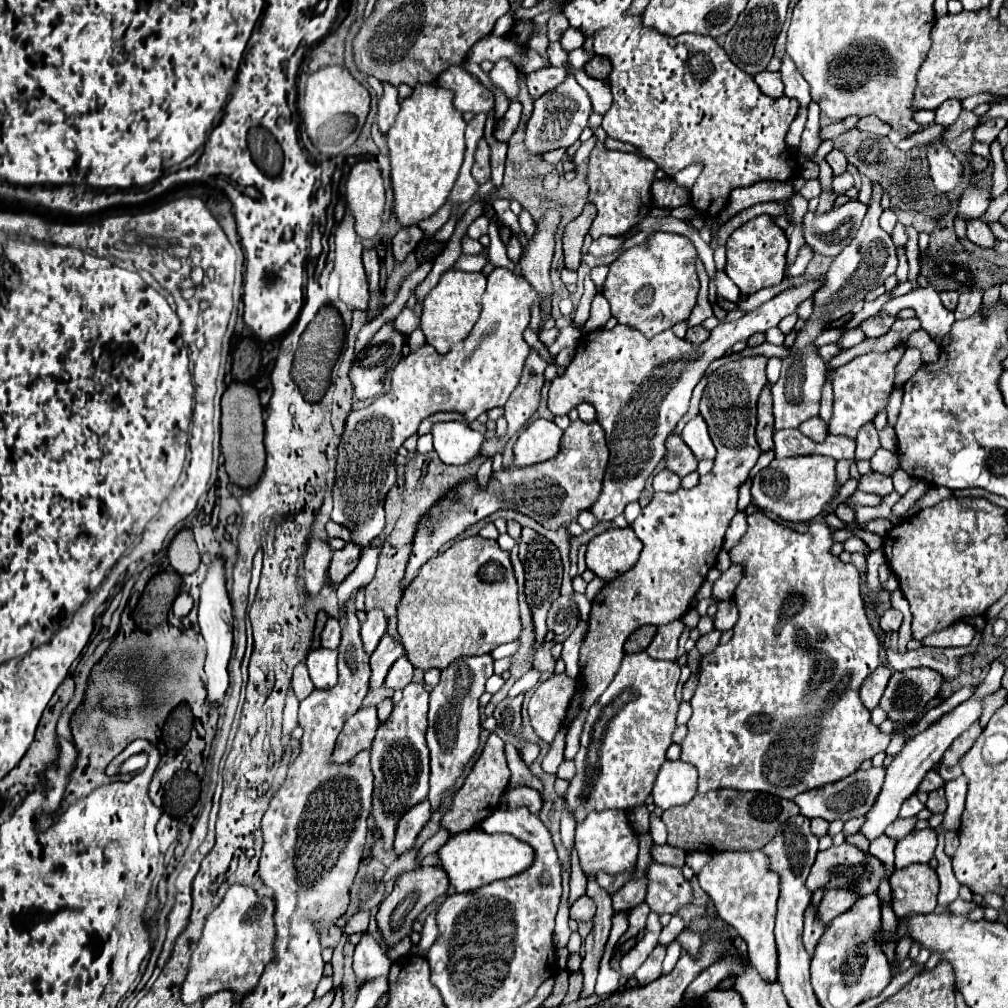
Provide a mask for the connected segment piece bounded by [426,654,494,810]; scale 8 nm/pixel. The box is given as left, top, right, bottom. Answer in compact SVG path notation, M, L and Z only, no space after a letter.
M472 656L472 658L458 658L448 666L448 670L442 670L440 684L430 692L430 712L428 712L428 730L426 730L426 740L430 748L430 794L428 800L432 802L432 810L440 806L440 796L454 786L458 776L462 774L466 762L472 758L472 754L478 748L478 734L480 734L480 708L478 708L478 698L484 692L484 682L494 674L492 672L492 656Z

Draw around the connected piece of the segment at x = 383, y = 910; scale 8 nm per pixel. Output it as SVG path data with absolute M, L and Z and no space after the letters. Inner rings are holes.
M420 866L420 868L416 868L416 870L404 872L404 874L396 880L392 894L388 894L388 896L382 900L380 910L378 910L378 914L376 914L376 924L378 924L378 930L380 930L380 934L382 934L382 946L384 946L386 950L388 950L388 948L394 948L400 940L404 940L406 936L410 936L412 924L414 924L414 920L418 918L418 914L420 914L428 904L432 904L438 896L442 896L442 894L446 894L446 892L448 892L448 876L446 876L444 870L440 870L440 868L434 868L434 866ZM410 894L416 894L418 900L416 900L414 908L410 910L410 914L404 918L404 924L402 924L398 930L392 930L392 926L390 926L390 916L392 916L394 908L396 908L406 896L410 896Z

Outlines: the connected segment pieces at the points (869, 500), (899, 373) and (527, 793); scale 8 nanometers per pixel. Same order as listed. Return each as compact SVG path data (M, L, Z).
M856 490L856 492L852 494L852 498L850 498L852 506L854 506L854 504L856 504L856 506L878 506L880 500L882 500L880 496L868 494L868 492L862 492L862 490Z
M906 348L904 358L896 366L896 386L902 388L904 382L908 382L920 364L920 350L918 348Z
M518 786L518 788L512 788L506 792L506 804L508 804L508 810L526 806L532 814L538 814L542 808L542 798L534 788Z

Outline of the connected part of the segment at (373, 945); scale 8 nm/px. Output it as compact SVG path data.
M364 932L362 940L356 944L354 972L360 982L390 972L390 960L388 960L386 952L368 932Z

